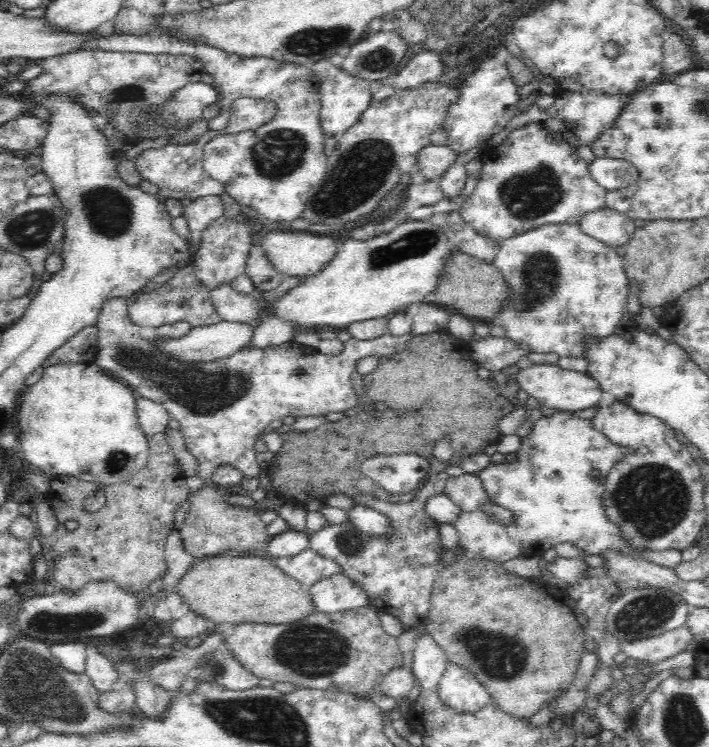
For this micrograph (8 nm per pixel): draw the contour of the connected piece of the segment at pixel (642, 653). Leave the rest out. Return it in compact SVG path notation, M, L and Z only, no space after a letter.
M685 625L673 632L659 636L642 638L632 642L620 641L618 652L628 658L638 658L638 660L652 662L652 665L656 665L660 661L682 653L692 638L691 629Z

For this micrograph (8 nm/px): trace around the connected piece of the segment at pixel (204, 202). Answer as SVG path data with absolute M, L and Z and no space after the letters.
M208 196L190 202L183 210L189 234L200 235L211 222L223 216L224 210L220 196Z

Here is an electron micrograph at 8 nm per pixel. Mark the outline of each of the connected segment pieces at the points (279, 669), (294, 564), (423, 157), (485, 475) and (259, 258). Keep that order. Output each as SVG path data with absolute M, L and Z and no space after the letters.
M368 604L332 615L312 613L292 624L240 624L235 626L236 633L227 638L223 648L232 652L242 666L258 679L268 679L273 683L288 682L298 689L314 688L318 691L345 693L371 701L376 694L381 693L381 683L386 674L403 666L397 639L386 634L379 614L377 609Z
M311 548L304 549L291 557L276 558L273 562L286 576L297 580L306 592L318 580L326 580L330 576L338 576L338 574L342 576L344 574L344 569L338 562L319 555Z
M428 146L417 156L415 170L419 171L426 180L440 180L454 165L458 155L452 148L443 146Z
M555 411L551 416L540 418L532 423L527 436L520 437L520 444L514 451L516 460L510 463L489 464L476 474L482 481L491 504L502 505L516 515L514 528L494 527L494 521L485 516L484 511L461 512L454 522L458 530L459 551L465 551L469 556L480 556L496 563L506 562L518 556L542 557L546 550L570 542L578 549L581 556L590 559L594 556L602 557L606 552L619 552L620 556L639 558L644 562L651 562L664 568L672 569L681 564L681 550L655 551L650 548L638 549L624 539L620 525L610 520L604 507L604 492L606 492L606 478L611 468L620 460L624 460L634 449L630 445L613 443L602 432L594 428L592 420L580 418L569 411Z
M256 242L253 244L247 256L245 275L250 278L252 284L261 291L276 290L285 278L274 271L270 261L266 258L265 252Z

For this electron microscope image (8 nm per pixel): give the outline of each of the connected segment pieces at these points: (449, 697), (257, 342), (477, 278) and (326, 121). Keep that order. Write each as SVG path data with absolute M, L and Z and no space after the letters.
M447 663L437 688L439 700L452 712L470 715L492 702L486 688L460 664Z
M281 318L259 320L254 323L249 347L258 350L274 348L293 340L296 333L294 326Z
M456 250L447 256L445 264L446 266L440 270L438 283L435 284L435 288L432 291L432 294L434 294L434 300L436 301L435 303L430 304L435 304L440 308L445 308L452 313L459 313L467 318L481 318L492 322L494 317L497 316L497 312L501 307L502 301L507 295L506 283L504 283L504 279L502 279L502 276L498 273L498 269L496 269L493 264L482 264L475 258L466 256Z
M322 59L313 62L309 69L319 82L319 93L321 96L320 124L325 137L341 138L348 128L352 128L360 118L362 112L370 106L372 101L371 83L330 64L328 60Z

